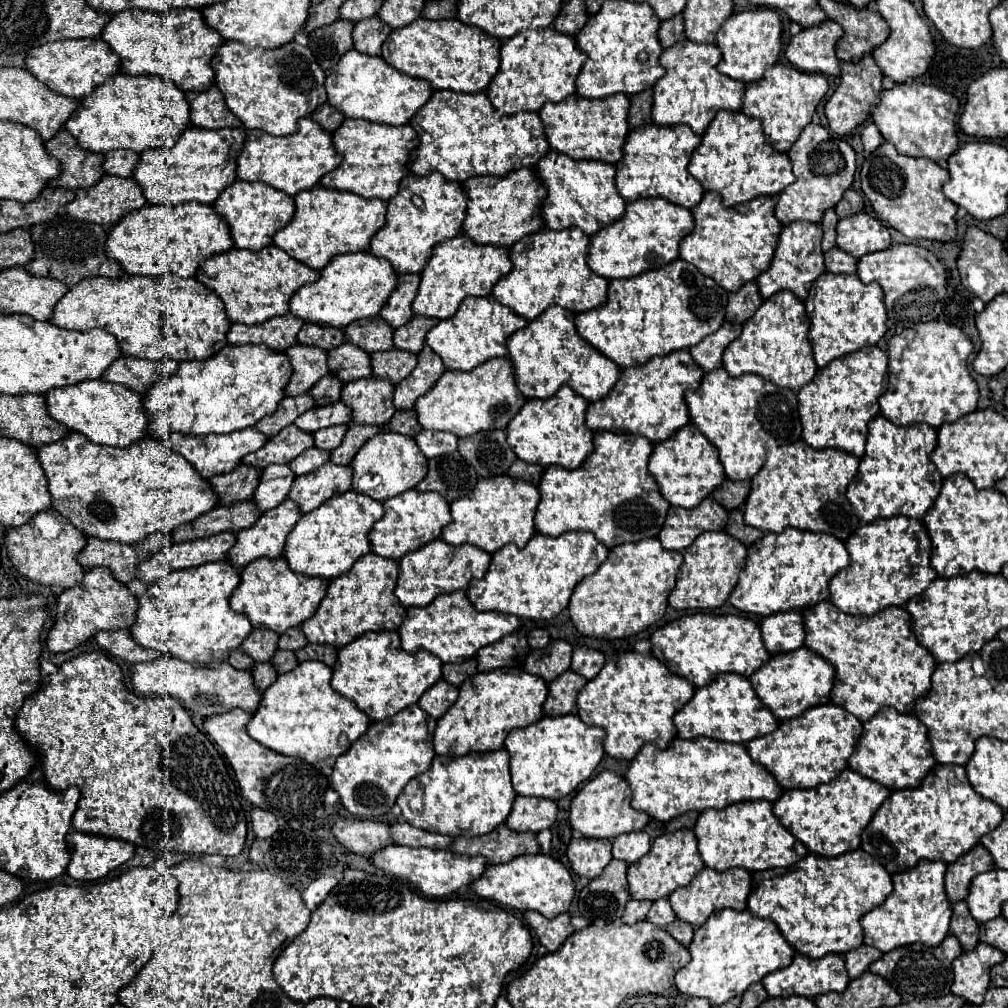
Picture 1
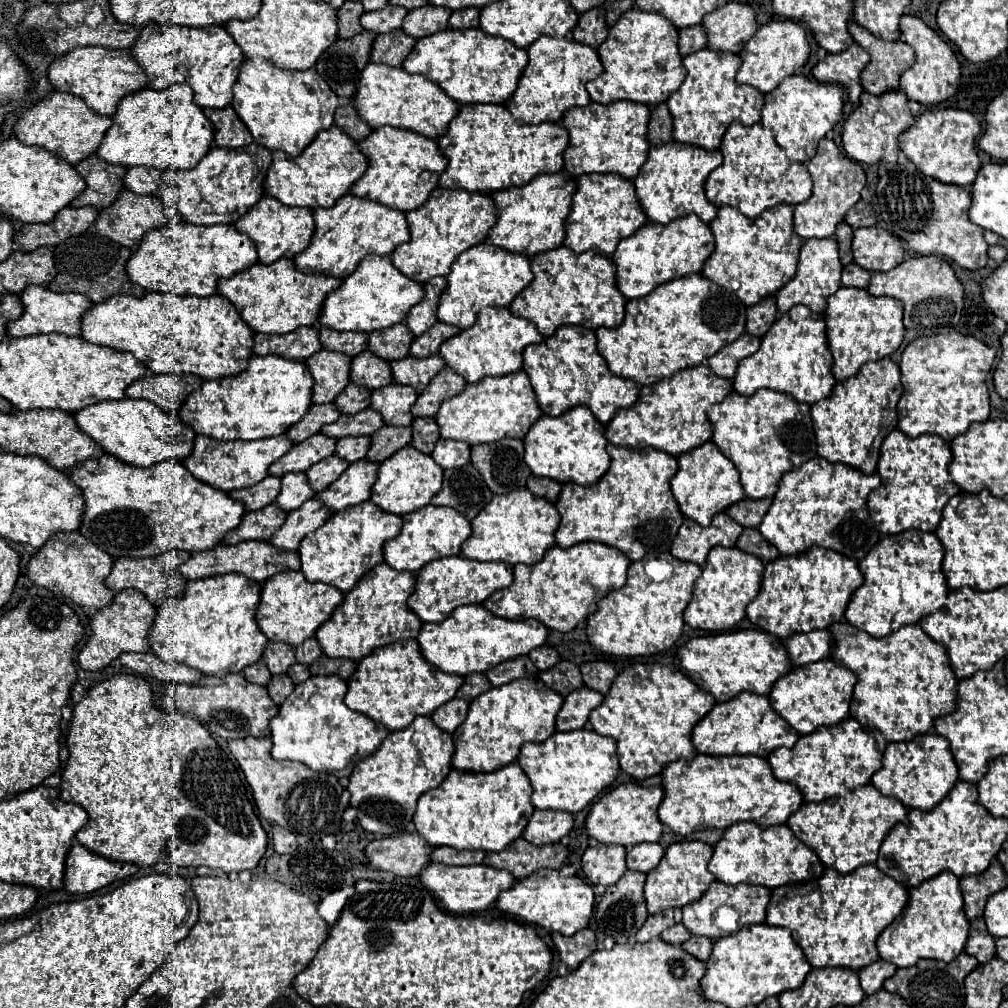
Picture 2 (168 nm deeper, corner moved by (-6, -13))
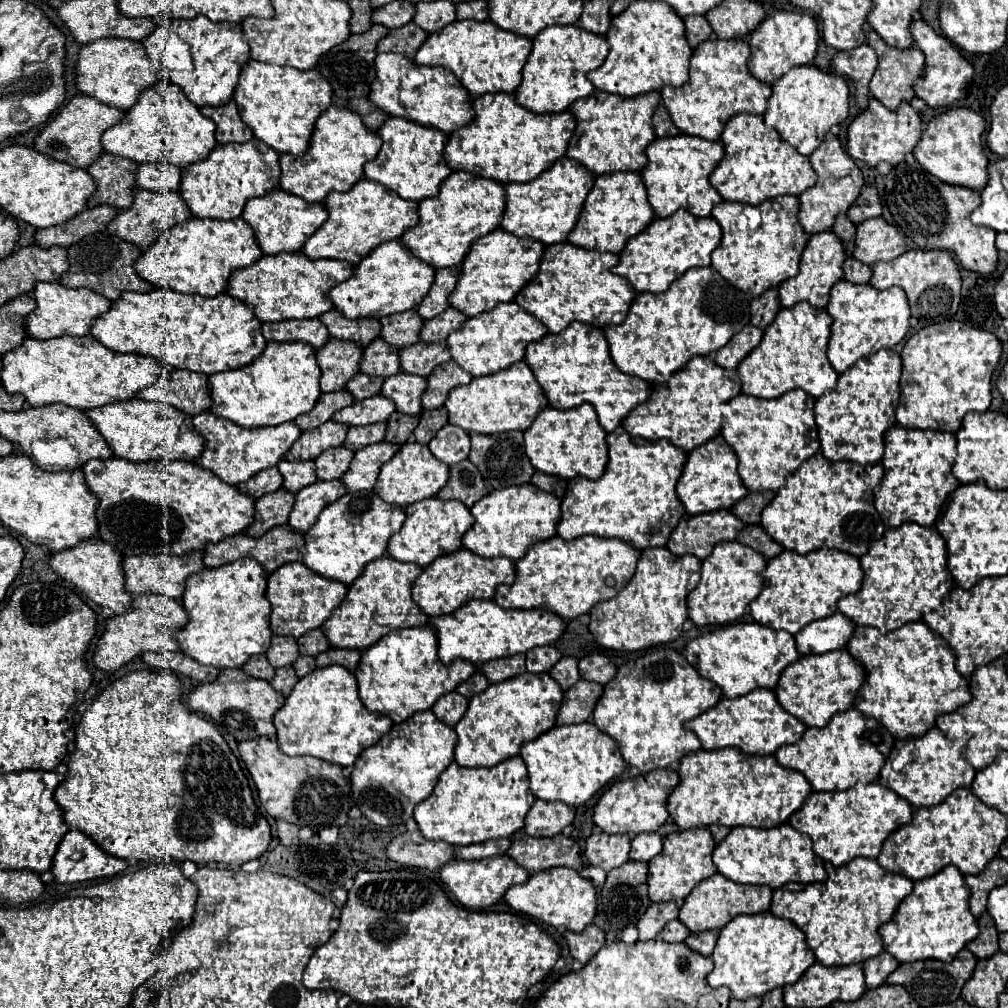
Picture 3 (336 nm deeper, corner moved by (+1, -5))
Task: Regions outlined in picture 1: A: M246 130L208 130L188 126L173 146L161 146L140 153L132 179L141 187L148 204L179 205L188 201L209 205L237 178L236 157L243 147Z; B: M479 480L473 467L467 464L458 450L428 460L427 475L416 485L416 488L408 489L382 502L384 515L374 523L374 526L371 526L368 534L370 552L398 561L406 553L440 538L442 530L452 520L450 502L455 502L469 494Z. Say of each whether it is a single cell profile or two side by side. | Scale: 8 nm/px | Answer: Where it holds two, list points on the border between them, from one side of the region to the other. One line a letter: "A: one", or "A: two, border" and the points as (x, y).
A: one
B: two, border (415, 488), (420, 491), (433, 491), (441, 494), (449, 502)

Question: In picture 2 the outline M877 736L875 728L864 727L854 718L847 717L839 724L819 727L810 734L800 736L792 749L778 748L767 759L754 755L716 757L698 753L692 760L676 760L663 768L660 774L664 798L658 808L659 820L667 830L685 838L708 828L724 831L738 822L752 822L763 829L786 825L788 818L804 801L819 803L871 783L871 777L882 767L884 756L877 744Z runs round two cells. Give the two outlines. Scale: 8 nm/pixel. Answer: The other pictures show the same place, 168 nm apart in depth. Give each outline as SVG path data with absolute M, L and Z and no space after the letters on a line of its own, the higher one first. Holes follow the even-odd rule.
M847 717L839 724L819 727L810 734L800 736L792 749L778 748L766 760L777 780L796 784L804 801L819 803L871 783L871 777L882 767L884 756L877 744L877 736L875 728L864 727L854 718Z
M698 753L692 760L676 760L662 770L661 785L664 798L658 808L659 820L667 830L678 836L689 838L695 832L713 828L723 829L738 822L752 822L760 828L786 825L788 818L802 806L804 798L796 784L777 780L773 775L769 761L761 756L733 755L708 756Z

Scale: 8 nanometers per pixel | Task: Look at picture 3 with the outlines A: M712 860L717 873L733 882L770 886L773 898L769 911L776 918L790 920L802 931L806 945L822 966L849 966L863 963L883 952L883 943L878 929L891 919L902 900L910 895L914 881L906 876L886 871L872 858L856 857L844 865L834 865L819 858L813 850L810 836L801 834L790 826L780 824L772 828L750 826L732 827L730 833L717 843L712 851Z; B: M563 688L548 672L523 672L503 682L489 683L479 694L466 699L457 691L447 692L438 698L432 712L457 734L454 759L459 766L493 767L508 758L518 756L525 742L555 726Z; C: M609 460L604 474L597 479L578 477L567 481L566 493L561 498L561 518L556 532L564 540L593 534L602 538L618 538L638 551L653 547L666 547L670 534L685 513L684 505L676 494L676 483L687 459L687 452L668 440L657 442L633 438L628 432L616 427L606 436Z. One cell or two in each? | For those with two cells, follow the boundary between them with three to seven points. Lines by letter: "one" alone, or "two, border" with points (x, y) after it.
A: two, border (825, 862), (824, 879), (810, 883), (789, 881), (773, 891)
B: two, border (469, 699), (467, 708), (453, 728)
C: one

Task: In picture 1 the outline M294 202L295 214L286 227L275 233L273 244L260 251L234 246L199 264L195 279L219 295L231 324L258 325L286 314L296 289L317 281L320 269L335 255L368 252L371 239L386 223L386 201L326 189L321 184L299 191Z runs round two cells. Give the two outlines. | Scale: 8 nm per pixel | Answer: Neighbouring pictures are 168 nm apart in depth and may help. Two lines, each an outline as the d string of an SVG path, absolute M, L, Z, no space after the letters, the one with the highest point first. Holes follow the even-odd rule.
M321 184L312 187L312 190L299 191L294 195L295 214L286 227L279 229L273 238L273 244L285 251L291 258L300 261L307 267L320 271L330 263L335 255L345 253L368 252L371 239L386 223L386 201L381 199L366 199L350 191L326 189Z
M271 244L260 251L236 249L234 246L202 261L194 277L223 300L231 324L258 325L289 312L289 299L295 290L317 281L319 274L320 271L307 267Z

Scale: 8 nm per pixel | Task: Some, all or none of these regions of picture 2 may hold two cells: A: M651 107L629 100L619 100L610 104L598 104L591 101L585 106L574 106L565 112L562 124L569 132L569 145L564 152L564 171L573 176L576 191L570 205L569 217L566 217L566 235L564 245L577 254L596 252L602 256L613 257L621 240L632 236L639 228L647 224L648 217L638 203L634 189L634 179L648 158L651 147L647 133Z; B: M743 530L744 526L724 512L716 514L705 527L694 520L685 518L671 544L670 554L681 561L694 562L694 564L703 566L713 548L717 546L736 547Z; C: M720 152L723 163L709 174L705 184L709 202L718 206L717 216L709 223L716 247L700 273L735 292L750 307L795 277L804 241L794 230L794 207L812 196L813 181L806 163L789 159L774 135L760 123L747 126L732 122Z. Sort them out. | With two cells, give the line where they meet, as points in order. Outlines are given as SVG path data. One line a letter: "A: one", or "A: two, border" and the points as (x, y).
A: two, border (574, 179), (586, 173), (597, 172), (616, 173), (633, 181)
B: one
C: two, border (718, 207), (730, 205), (752, 218), (765, 209), (780, 203), (786, 203), (793, 207)

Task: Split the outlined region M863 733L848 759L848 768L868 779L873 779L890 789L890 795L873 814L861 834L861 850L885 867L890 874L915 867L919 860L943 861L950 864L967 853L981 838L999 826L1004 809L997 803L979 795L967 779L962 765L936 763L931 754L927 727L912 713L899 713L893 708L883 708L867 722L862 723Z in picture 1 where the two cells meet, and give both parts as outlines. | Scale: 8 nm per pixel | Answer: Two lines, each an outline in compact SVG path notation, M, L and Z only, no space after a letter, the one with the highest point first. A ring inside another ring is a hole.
M883 708L867 722L862 723L863 733L848 759L848 768L868 779L896 791L919 786L927 772L936 764L931 754L927 727L912 713L899 713Z
M936 763L922 779L919 786L912 789L891 791L889 797L873 814L868 826L861 834L861 850L871 855L872 859L885 867L890 874L915 867L919 860L943 861L950 864L960 855L967 853L981 838L999 826L1004 816L1004 809L997 803L979 795L967 779L962 765Z

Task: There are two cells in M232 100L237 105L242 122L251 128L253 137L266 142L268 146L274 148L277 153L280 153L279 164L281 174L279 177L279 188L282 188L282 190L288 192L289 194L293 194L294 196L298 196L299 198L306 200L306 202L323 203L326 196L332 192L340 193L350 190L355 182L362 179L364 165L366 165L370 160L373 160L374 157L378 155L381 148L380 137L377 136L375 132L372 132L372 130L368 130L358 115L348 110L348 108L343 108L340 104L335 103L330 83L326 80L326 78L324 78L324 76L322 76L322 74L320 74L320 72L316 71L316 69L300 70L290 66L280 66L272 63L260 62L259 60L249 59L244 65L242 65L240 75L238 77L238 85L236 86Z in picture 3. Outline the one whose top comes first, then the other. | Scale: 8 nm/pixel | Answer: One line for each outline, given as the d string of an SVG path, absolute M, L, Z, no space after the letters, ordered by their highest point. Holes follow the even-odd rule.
M249 59L242 65L232 100L237 105L242 122L251 128L253 137L266 142L277 153L297 156L306 152L318 116L335 104L330 83L316 69L300 70L254 59Z
M335 103L316 119L306 152L301 156L280 153L279 188L306 202L323 203L328 194L348 191L362 179L364 165L378 155L380 148L380 137L368 130L361 118Z

